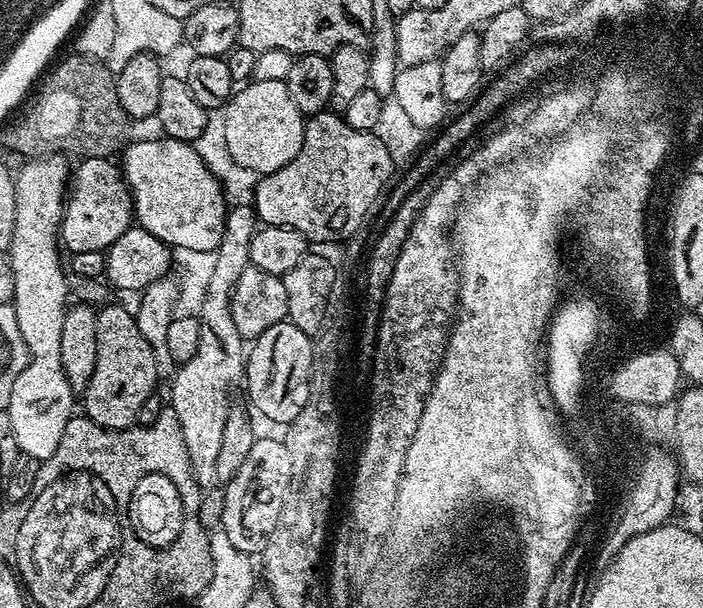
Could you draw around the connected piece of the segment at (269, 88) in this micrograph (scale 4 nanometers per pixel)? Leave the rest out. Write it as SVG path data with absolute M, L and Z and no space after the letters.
M252 80L237 87L223 112L226 118L226 149L230 158L257 177L268 176L274 170L282 170L302 150L304 137L303 112L294 106L285 81L262 82Z

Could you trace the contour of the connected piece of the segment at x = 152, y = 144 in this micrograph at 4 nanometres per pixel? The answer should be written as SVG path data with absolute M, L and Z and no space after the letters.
M133 139L122 152L122 171L132 191L135 223L172 248L215 252L222 242L226 215L221 183L189 141L159 139Z

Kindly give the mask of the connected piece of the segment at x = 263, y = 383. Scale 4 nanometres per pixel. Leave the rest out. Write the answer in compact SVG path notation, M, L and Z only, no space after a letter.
M287 319L282 322L278 322L274 326L270 326L270 330L266 330L261 336L257 336L255 340L251 341L250 347L246 352L246 384L248 380L248 400L265 416L268 420L273 420L274 423L280 424L279 426L287 426L291 420L298 418L298 414L302 414L302 410L306 406L308 401L308 395L310 394L310 382L308 379L311 374L311 356L312 356L312 339L313 337L309 333L298 330L298 326L294 326L292 321Z

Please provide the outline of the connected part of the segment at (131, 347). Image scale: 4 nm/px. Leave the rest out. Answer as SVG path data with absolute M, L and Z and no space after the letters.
M108 304L97 311L96 346L94 374L90 374L90 382L82 389L83 415L103 428L131 428L137 423L143 403L156 391L154 351L142 338L135 315L119 304Z

